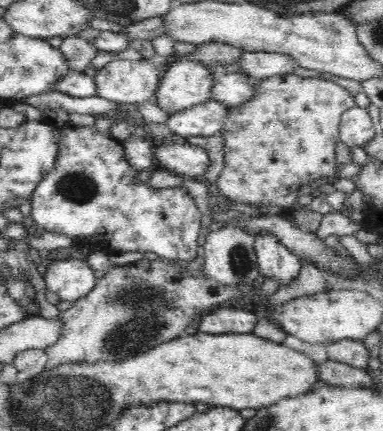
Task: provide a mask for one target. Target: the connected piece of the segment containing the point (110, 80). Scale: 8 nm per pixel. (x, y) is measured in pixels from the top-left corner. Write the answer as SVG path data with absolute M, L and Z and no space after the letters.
M127 59L112 60L102 69L97 69L94 79L96 96L122 104L122 107L133 108L138 104L149 105L153 101L160 76L154 65L154 60L140 59L131 61Z

